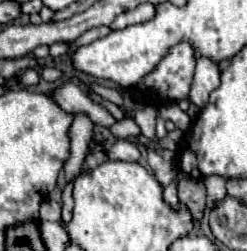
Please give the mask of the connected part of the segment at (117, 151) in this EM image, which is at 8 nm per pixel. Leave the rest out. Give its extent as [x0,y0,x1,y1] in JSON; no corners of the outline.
[108,139,140,161]

